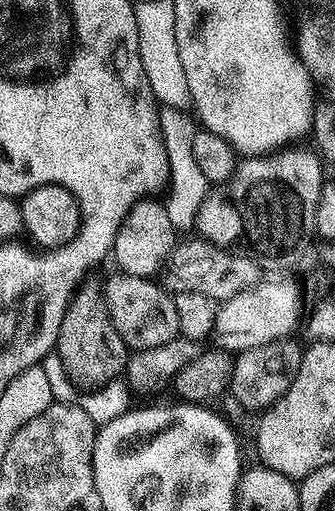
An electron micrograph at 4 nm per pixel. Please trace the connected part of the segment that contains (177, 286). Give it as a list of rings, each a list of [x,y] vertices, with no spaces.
[[[198,236],[192,238],[192,242],[180,241],[171,251],[171,257],[167,259],[166,285],[175,294],[201,292],[201,296],[209,296],[214,302],[222,304],[237,296],[237,292],[245,292],[261,281],[261,267],[254,258],[231,248],[215,246]]]

